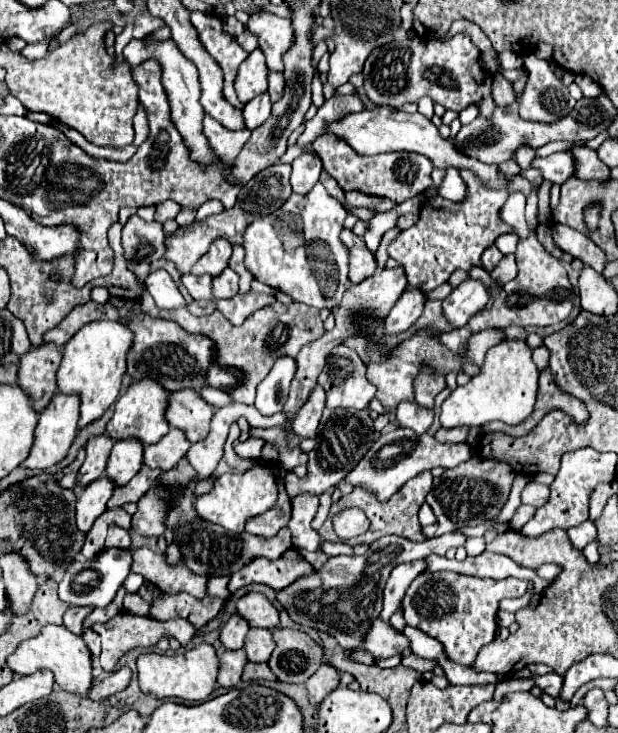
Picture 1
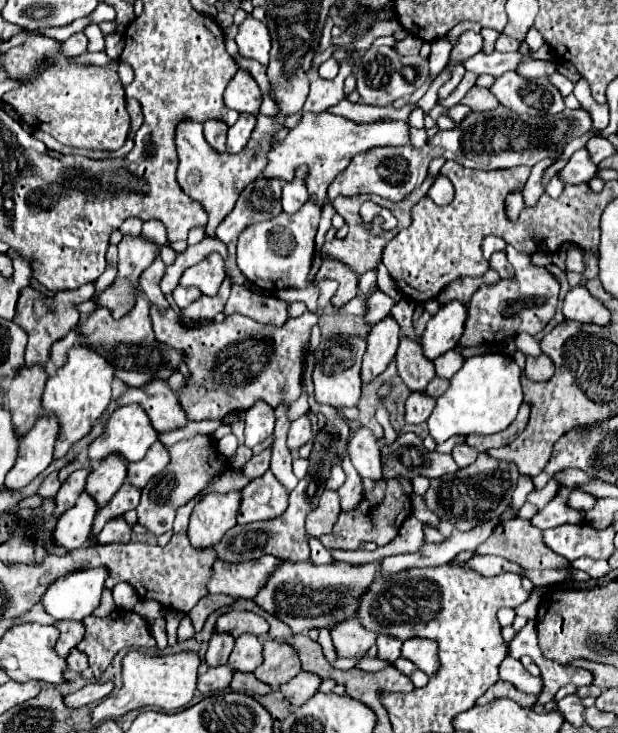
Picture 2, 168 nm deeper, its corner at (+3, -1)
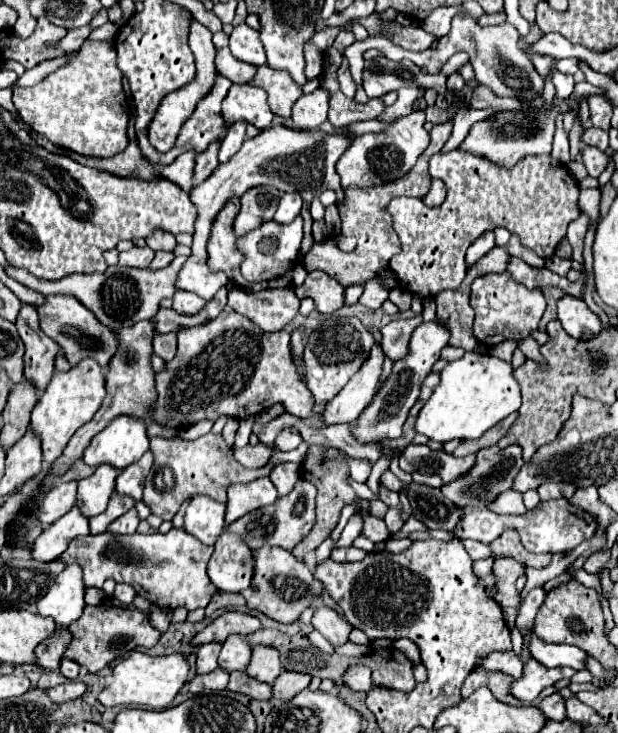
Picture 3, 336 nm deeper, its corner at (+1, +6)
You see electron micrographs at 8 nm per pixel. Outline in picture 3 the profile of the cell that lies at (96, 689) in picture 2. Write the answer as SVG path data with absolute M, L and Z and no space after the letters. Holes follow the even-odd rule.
M68 681L68 683L64 683L64 685L46 689L46 695L48 695L54 703L66 703L66 701L76 699L76 697L82 695L84 691L86 691L86 685L84 685L84 683L80 683L80 681Z

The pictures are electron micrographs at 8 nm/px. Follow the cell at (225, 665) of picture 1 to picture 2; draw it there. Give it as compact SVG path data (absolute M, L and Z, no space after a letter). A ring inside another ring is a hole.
M228 664L208 668L208 672L204 672L198 678L198 690L205 696L225 692L232 682L232 674L234 674L234 670Z

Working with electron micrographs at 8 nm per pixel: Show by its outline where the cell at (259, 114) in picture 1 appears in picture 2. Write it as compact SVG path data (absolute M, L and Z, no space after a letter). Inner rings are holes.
M240 114L238 122L228 130L228 144L226 152L240 152L246 142L250 140L250 134L256 126L256 116L254 114Z

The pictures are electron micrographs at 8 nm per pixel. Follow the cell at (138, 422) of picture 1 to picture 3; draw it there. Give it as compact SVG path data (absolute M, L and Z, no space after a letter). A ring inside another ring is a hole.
M120 415L94 437L94 443L84 451L82 461L94 467L106 463L116 469L124 469L148 451L148 441L146 423Z

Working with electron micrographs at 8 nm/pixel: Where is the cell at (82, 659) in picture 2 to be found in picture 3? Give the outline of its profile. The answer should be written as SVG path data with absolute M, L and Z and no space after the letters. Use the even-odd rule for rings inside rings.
M62 659L62 665L60 665L60 673L68 679L76 679L78 677L78 671L80 671L80 665L70 661L70 659Z

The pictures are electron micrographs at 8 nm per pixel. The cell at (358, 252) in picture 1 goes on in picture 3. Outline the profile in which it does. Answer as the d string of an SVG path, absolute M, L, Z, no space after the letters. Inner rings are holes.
M312 271L304 285L294 289L298 299L306 299L310 297L316 305L318 313L336 313L342 305L344 305L344 289L342 285L332 279L330 275L326 275L324 271Z

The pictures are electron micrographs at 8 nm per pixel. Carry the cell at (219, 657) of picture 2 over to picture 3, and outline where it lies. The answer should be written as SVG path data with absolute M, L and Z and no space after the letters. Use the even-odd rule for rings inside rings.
M208 643L196 649L196 673L210 673L218 667L218 643Z

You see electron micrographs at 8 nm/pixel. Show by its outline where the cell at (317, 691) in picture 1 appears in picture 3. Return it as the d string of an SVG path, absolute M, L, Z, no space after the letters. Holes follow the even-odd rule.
M284 671L278 675L278 679L274 681L272 685L272 697L280 699L280 701L286 701L286 699L292 699L294 695L298 695L302 689L308 687L310 683L310 675L306 673L290 673L290 671Z

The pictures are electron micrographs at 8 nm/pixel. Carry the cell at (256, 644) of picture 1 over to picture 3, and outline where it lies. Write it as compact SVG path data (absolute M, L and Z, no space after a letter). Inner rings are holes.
M230 635L224 643L222 643L222 651L218 657L218 665L232 673L232 671L244 671L250 663L250 651L252 647L246 643L246 637L240 635Z

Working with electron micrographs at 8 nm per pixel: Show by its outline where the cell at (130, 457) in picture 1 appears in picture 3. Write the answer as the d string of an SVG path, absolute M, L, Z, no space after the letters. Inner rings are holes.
M98 467L90 477L78 481L76 505L84 517L96 517L106 509L108 499L114 493L116 475L118 471L114 471L114 467Z

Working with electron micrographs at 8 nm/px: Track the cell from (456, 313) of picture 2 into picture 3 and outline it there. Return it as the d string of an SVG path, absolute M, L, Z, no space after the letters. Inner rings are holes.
M438 321L422 323L416 327L416 331L412 333L406 357L394 361L394 367L392 367L392 373L388 375L388 379L380 385L378 393L372 397L372 401L360 413L360 417L354 423L350 423L350 435L358 443L368 445L368 443L376 443L382 439L396 439L402 435L402 425L408 417L408 411L418 401L420 385L426 379L426 375L432 371L432 365L440 359L440 349L444 345L448 345L448 333L442 327L442 323L438 323Z

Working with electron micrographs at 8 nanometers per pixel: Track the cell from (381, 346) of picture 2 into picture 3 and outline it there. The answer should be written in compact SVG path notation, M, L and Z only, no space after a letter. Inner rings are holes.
M374 345L370 361L366 361L362 369L346 383L346 387L332 401L326 403L322 411L322 421L326 425L352 423L362 413L362 407L370 403L370 399L378 389L382 361L384 361L384 351L380 345Z

